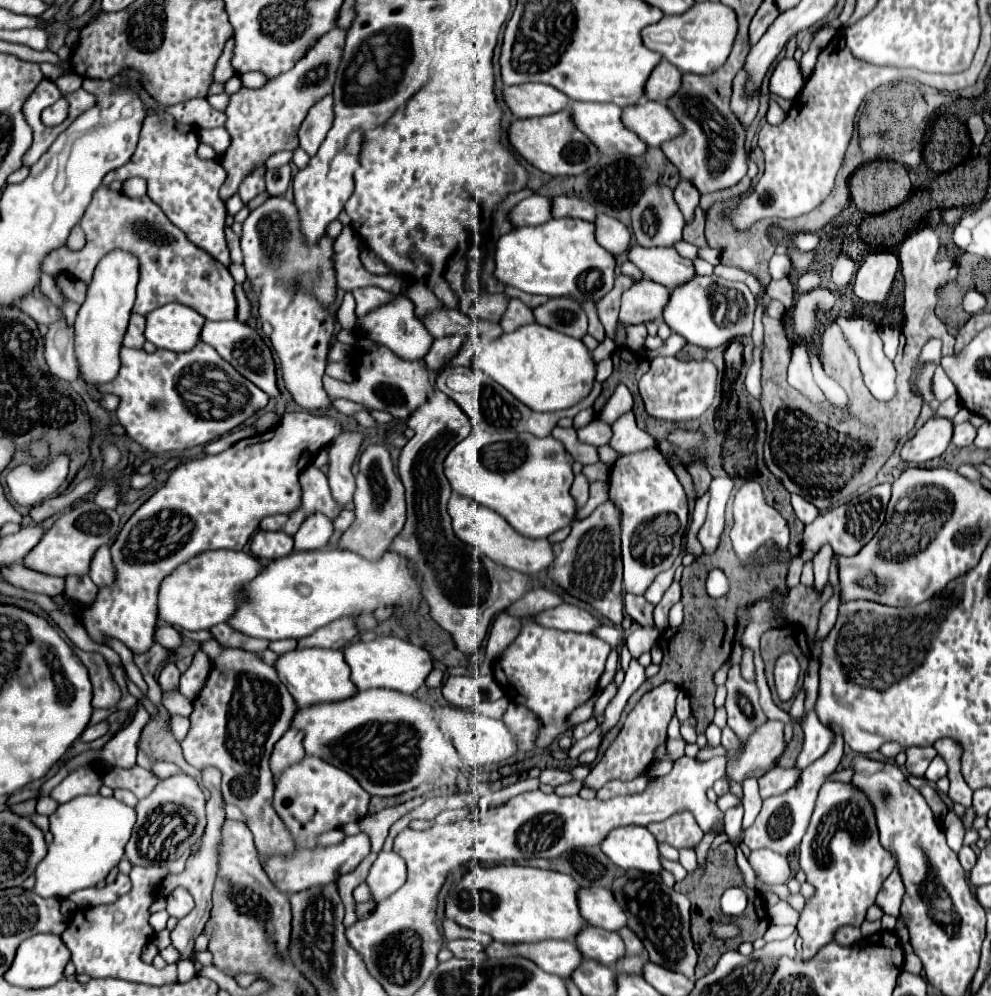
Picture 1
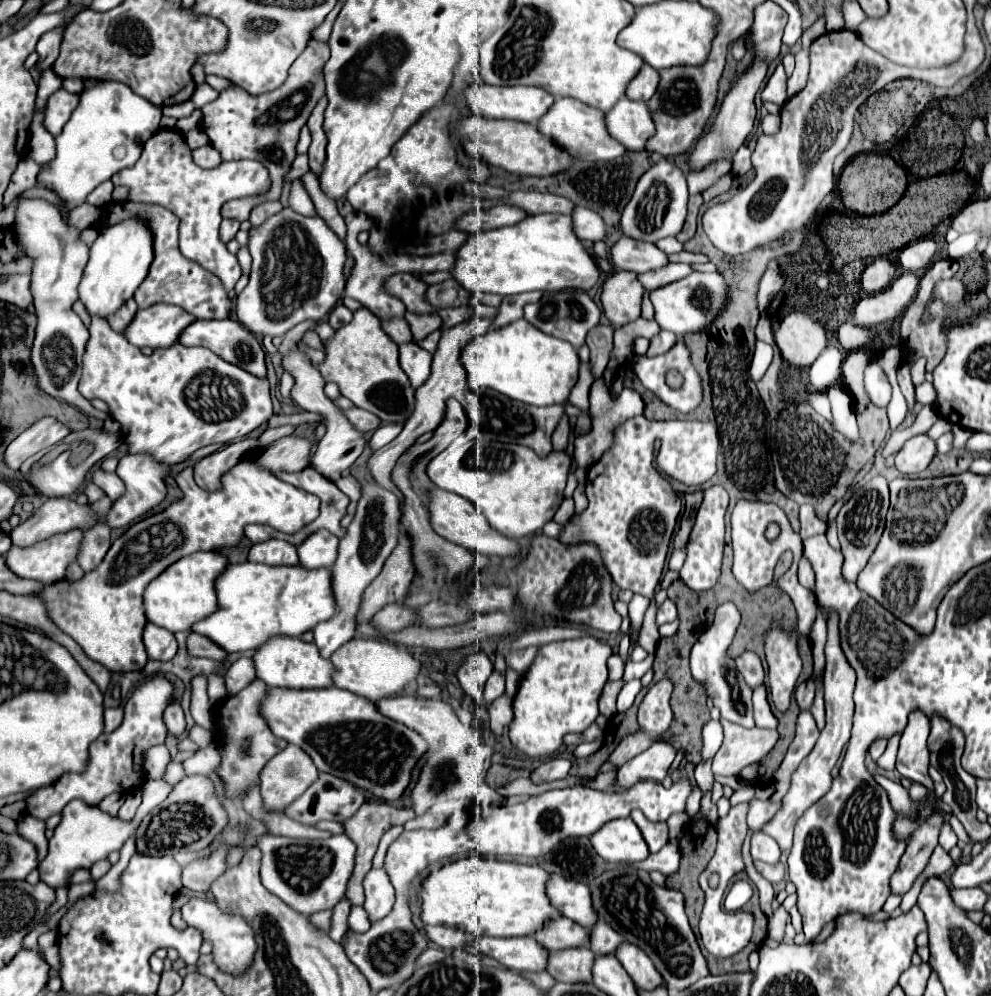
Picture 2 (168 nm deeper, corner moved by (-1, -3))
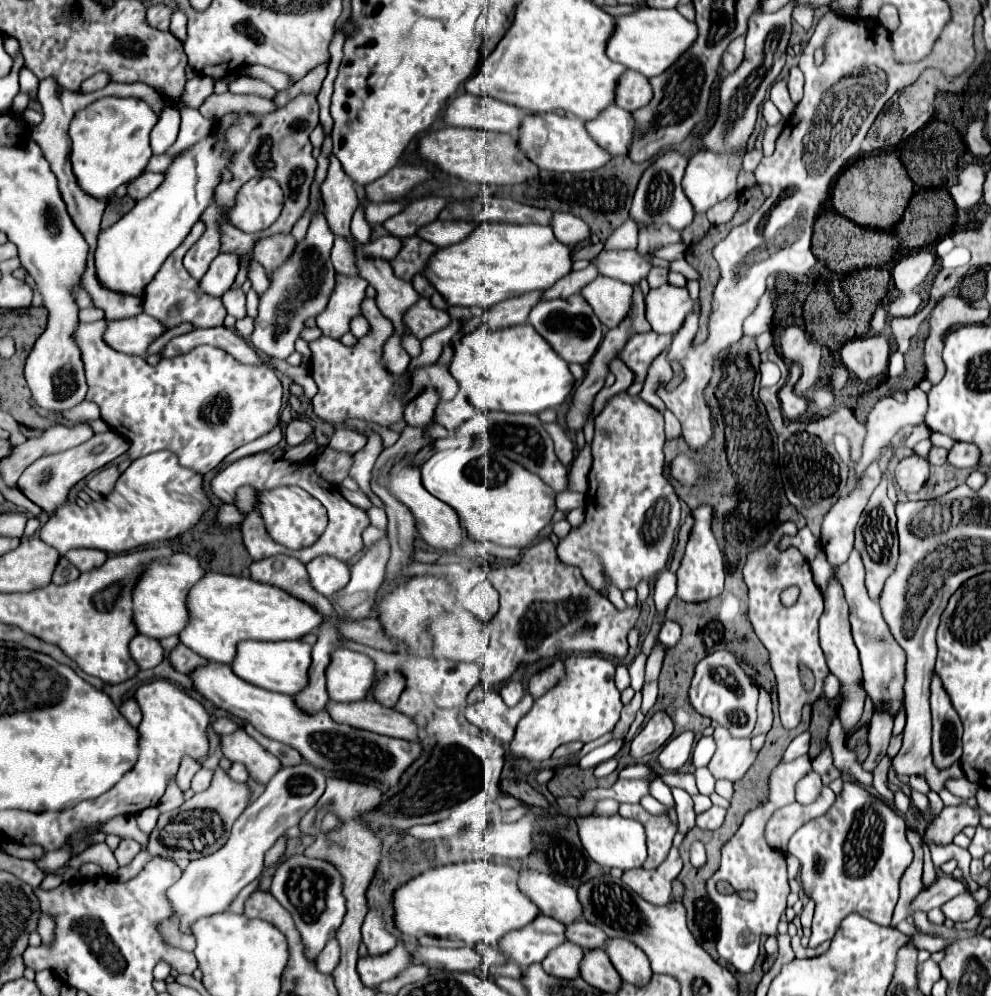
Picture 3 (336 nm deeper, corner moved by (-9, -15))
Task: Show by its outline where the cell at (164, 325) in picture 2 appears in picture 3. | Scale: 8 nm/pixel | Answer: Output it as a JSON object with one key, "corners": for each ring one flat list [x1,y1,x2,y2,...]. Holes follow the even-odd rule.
{"corners":[[137,314,133,318,123,318,123,320,105,320,105,322,107,322,103,334,105,344,123,354,143,356,149,344,165,332,161,322,153,320,147,314]]}

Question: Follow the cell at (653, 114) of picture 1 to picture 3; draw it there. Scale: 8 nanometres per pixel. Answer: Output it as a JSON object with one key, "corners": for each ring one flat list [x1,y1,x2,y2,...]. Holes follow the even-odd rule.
{"corners":[[611,104,595,120,585,122,585,128,589,136,593,136,593,140,611,156,623,156,629,152,633,118,627,110]]}

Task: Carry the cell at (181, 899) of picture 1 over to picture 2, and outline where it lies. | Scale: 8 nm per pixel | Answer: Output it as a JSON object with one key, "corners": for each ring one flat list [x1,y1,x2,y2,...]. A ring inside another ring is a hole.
{"corners":[[189,900,181,908,181,914,189,926,199,928,203,932,203,938,213,942,213,956,221,970,229,974,241,974,245,972,245,968,249,968,249,962,253,958,257,944,253,940,253,930,249,930,249,924,245,924,241,916,229,916,221,912,215,902,203,902,203,900]]}

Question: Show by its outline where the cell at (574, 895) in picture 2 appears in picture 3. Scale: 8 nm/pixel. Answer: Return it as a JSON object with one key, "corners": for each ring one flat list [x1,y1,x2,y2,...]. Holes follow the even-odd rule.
{"corners":[[519,868,517,886,539,908,541,914,551,916,563,924,571,924,581,914,577,890,569,888,567,884,557,884,551,876,531,868]]}

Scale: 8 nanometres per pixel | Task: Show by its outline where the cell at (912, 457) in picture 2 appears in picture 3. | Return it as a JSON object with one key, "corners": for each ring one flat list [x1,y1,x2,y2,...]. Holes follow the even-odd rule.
{"corners":[[909,456,895,466,895,482,903,492,919,492,929,478,929,462,923,456]]}

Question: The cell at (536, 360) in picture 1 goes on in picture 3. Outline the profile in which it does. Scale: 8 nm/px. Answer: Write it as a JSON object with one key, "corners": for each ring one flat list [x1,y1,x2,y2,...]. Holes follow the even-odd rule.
{"corners":[[519,324,519,326,509,326,509,328,499,328,499,330,487,330,485,326,479,326,477,330,461,336,453,344,453,358,449,364,451,376,457,380,459,388,467,394,467,400,483,412,511,412,511,414,539,414,547,408,557,408,561,406,571,388,573,388,573,376,565,364,545,344,541,336,537,336,537,330,531,324]]}

